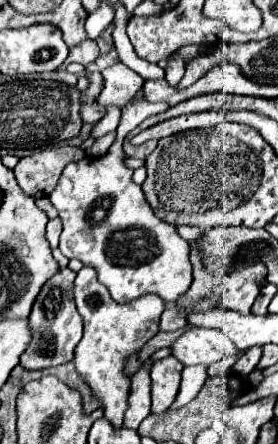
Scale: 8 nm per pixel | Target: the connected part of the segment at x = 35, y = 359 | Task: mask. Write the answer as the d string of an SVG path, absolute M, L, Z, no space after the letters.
M65 267L59 269L39 291L31 315L29 315L29 327L33 333L33 341L25 355L21 355L21 367L25 369L47 369L57 367L73 359L73 351L77 343L81 341L81 315L77 313L75 301L73 301L73 279L75 273Z

